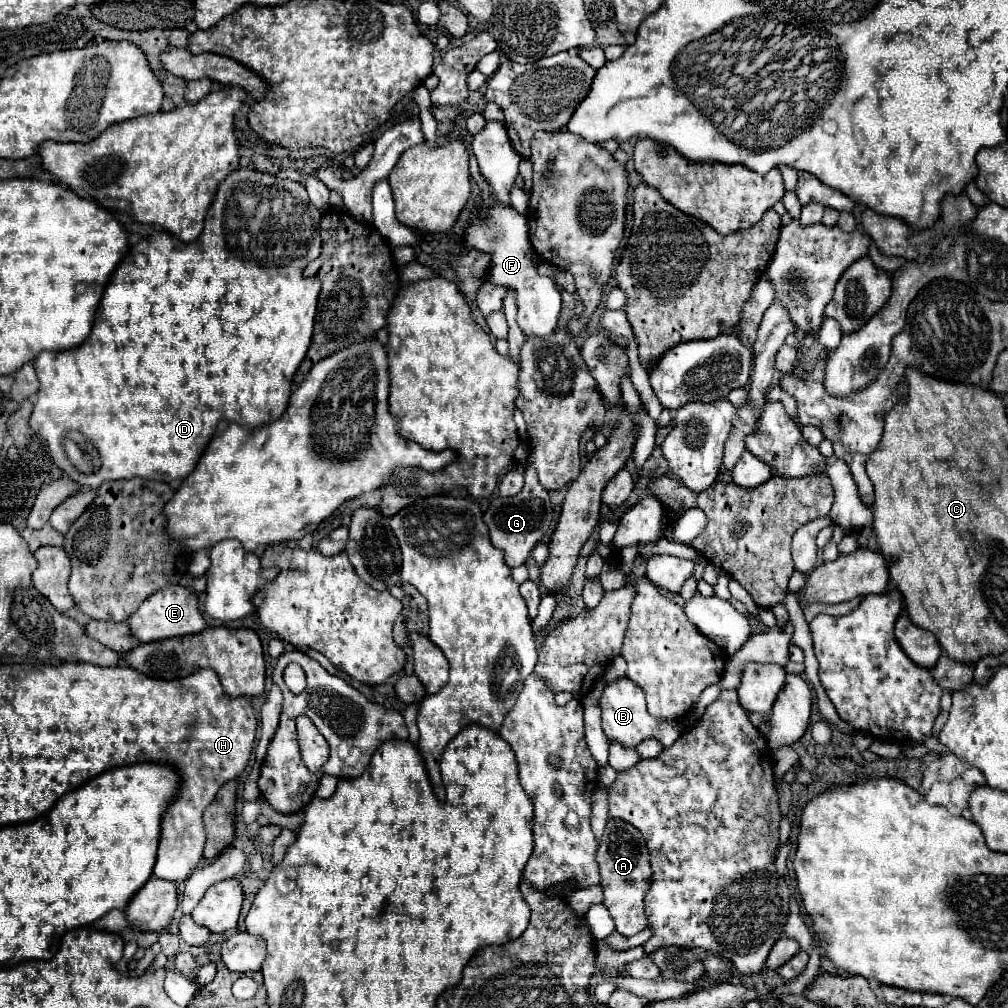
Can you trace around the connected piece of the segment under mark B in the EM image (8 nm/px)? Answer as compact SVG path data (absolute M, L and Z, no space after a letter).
M629 678L611 682L603 690L601 708L603 708L603 732L607 734L609 740L617 740L625 748L635 748L637 744L641 744L643 740L649 740L649 738L655 738L665 748L669 748L679 738L679 734L681 734L681 724L677 724L677 722L663 722L659 718L653 718L647 712L645 694L639 692L639 688Z

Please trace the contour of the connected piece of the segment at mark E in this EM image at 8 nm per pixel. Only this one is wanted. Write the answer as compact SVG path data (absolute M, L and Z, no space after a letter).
M167 586L157 590L151 598L147 598L135 614L127 620L131 634L139 638L141 642L155 642L163 638L173 638L173 636L187 636L187 634L197 634L205 628L205 618L199 612L199 598L195 590L185 588L185 586Z

